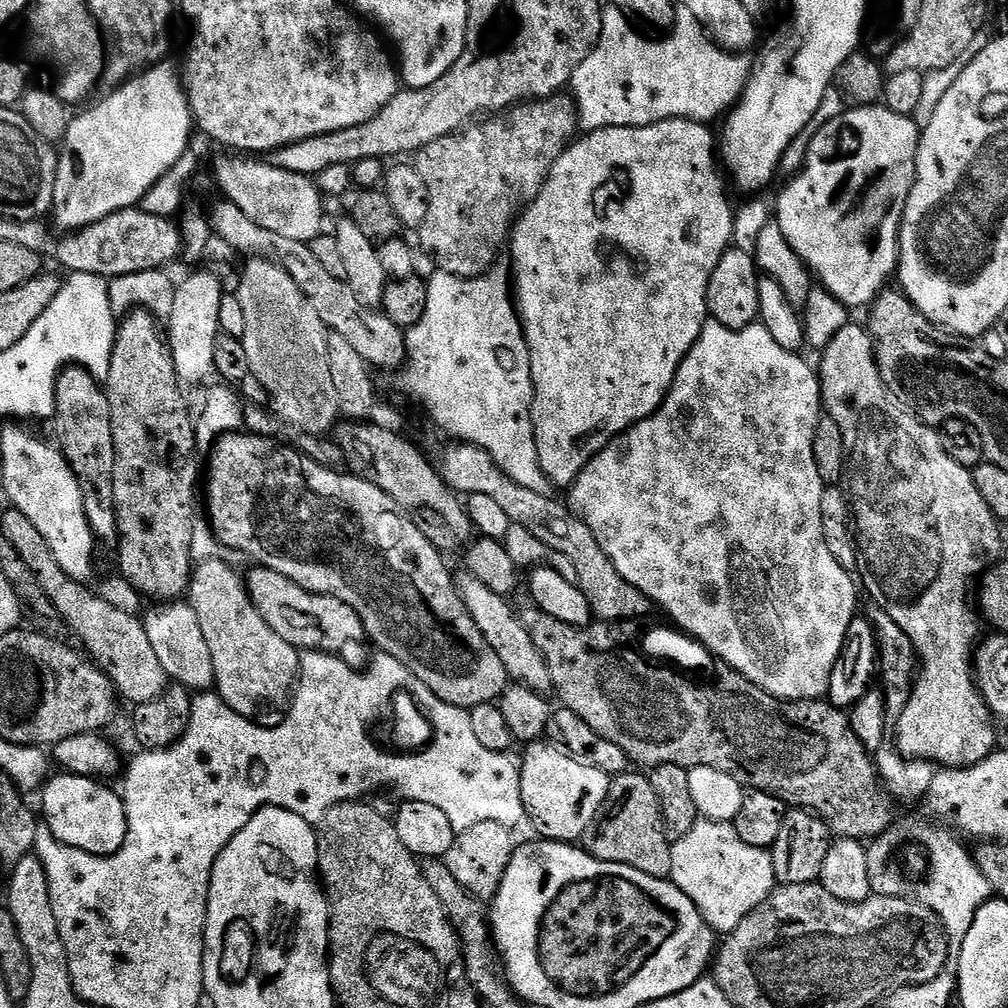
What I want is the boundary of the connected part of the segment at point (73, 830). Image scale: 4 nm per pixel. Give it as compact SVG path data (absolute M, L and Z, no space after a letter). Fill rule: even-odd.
M53 775L42 789L46 826L66 846L83 848L95 856L113 856L128 837L125 797L119 791L111 792L104 785L107 783L91 776L59 775Z

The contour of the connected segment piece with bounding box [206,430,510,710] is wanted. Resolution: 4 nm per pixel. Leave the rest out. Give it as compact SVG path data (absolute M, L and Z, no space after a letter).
M247 431L229 432L221 437L215 443L216 449L212 452L212 465L206 468L206 484L208 480L208 516L212 519L212 528L216 531L216 536L222 543L238 552L245 552L248 556L253 556L257 565L278 570L286 578L290 578L298 586L310 590L314 594L323 596L340 596L343 594L348 603L355 606L364 622L367 635L373 641L377 640L381 644L383 651L389 656L396 656L405 666L408 667L409 673L415 679L421 680L442 702L453 704L465 710L471 710L499 701L505 690L510 686L510 677L508 670L502 658L497 654L495 648L490 646L478 628L472 611L464 603L464 597L458 587L457 581L452 581L452 576L448 573L448 568L444 565L445 557L439 548L433 544L423 528L417 521L413 520L411 515L402 505L394 500L390 494L386 494L378 486L366 482L358 475L349 474L348 472L335 472L333 468L322 466L318 462L305 456L303 452L295 447L287 448L284 444L276 444L275 439L266 436L254 436Z

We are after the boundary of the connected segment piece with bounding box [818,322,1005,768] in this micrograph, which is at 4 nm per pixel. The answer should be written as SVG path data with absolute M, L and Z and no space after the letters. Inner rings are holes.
M849 322L845 327L834 335L833 340L822 350L824 356L818 363L818 375L820 377L820 391L822 393L822 404L826 409L827 415L834 423L839 424L844 432L844 439L850 445L850 468L856 471L856 477L852 484L856 487L856 500L851 501L850 507L854 513L854 532L858 537L858 552L866 563L872 567L872 576L876 579L876 588L880 591L880 596L884 599L882 604L883 611L887 612L902 630L914 642L919 659L922 661L922 671L912 689L912 696L904 709L898 713L900 725L895 725L894 740L898 745L899 753L907 759L918 759L931 761L936 766L944 768L969 768L978 762L982 762L997 751L996 744L996 724L994 713L988 707L988 701L984 699L984 693L974 675L974 653L978 648L980 636L980 624L982 617L974 603L974 585L980 577L1000 563L1004 552L1004 532L1001 521L997 520L995 513L986 504L986 498L978 492L978 486L974 486L974 478L969 469L962 467L946 450L940 441L939 431L933 425L924 423L916 417L915 412L904 403L903 399L884 381L884 375L880 372L879 365L876 364L876 343L872 340L872 333L867 327L864 328L855 322Z

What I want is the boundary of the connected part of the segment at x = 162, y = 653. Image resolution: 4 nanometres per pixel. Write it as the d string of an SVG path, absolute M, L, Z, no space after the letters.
M168 602L164 608L156 608L149 616L143 617L146 634L150 634L150 642L162 661L162 666L175 683L184 685L189 690L208 690L215 685L216 670L210 642L206 642L206 634L202 632L202 622L198 622L198 614L188 602Z

